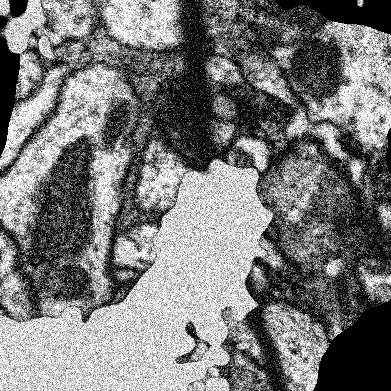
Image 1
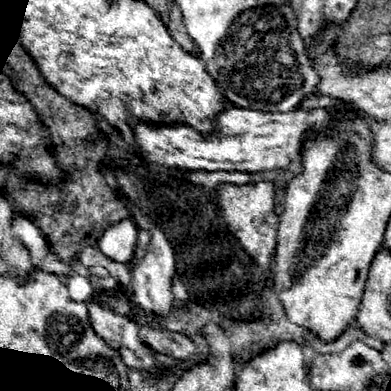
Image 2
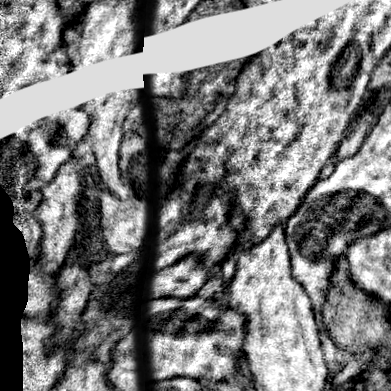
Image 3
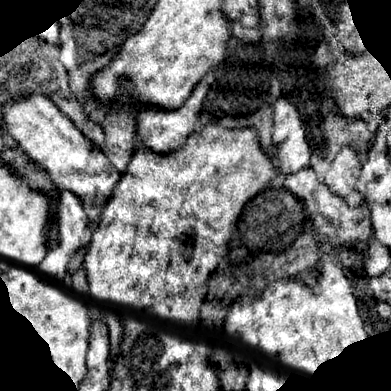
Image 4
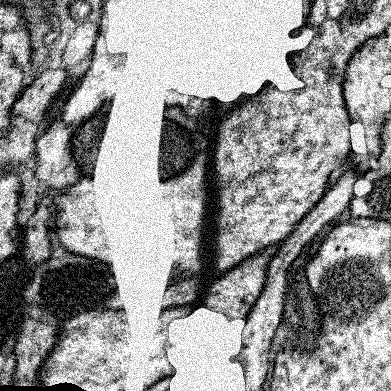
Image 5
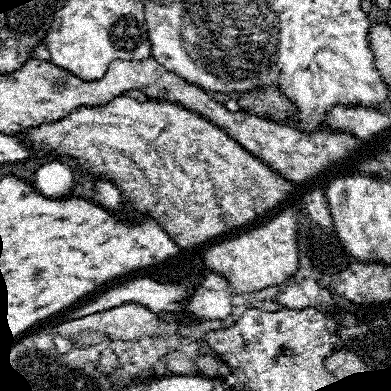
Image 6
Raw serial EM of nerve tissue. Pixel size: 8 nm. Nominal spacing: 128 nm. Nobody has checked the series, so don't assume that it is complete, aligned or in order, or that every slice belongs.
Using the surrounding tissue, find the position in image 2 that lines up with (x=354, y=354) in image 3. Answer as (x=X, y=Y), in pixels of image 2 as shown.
(x=380, y=85)

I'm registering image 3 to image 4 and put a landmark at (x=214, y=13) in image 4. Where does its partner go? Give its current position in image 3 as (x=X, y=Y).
(x=106, y=358)

